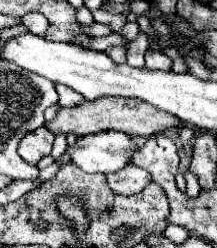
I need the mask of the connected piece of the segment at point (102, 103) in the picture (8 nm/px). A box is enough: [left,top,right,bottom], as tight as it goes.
[46,97,180,137]

